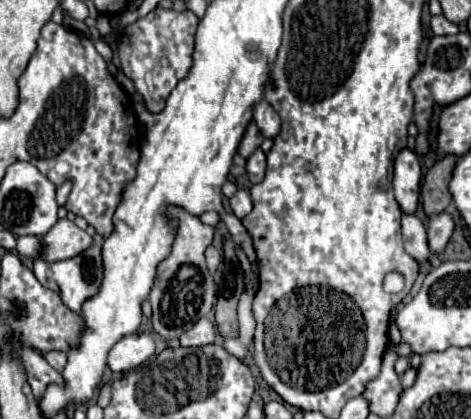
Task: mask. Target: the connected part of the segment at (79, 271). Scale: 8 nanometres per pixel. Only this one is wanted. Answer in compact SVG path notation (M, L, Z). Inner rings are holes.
M94 241L84 253L72 257L72 259L64 259L64 261L56 261L56 263L46 263L46 261L36 261L36 277L38 281L56 291L62 299L62 303L72 309L72 311L80 311L84 301L88 301L90 297L94 297L100 291L102 279L104 279L104 263L102 263L102 241Z

